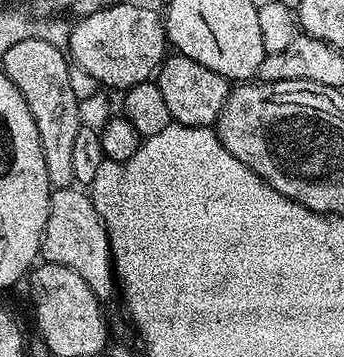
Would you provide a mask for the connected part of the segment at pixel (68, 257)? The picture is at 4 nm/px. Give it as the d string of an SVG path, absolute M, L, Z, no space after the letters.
M83 188L53 189L40 244L40 257L49 265L70 267L70 271L75 271L80 278L86 279L86 287L90 287L90 291L94 291L101 302L108 303L112 292L117 292L118 282L112 264L108 232L91 196Z

